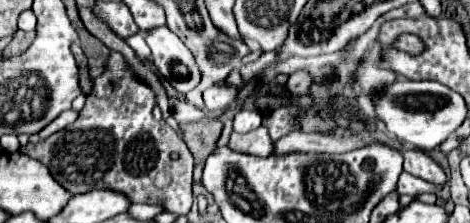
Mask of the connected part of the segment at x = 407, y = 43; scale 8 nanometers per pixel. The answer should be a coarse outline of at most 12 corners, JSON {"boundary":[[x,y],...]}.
{"boundary":[[401,36],[401,50],[411,54],[421,52],[421,40],[413,36]]}

